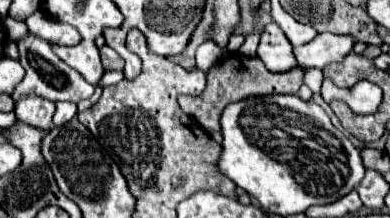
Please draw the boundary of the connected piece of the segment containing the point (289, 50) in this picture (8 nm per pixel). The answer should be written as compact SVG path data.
M271 21L261 33L261 43L257 47L257 57L265 63L265 67L273 73L285 73L299 67L293 47L287 41L285 33Z

